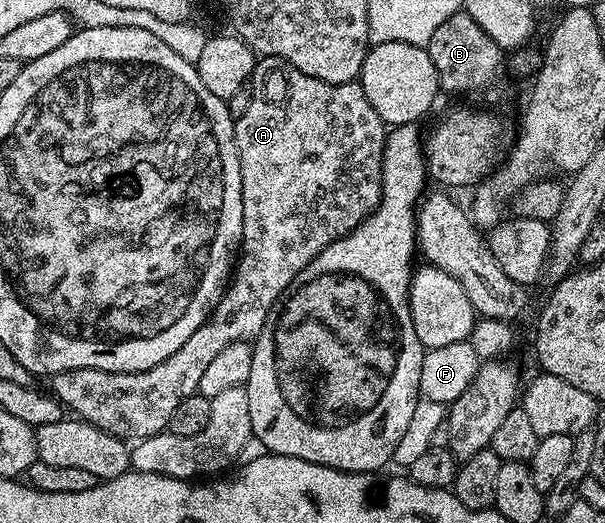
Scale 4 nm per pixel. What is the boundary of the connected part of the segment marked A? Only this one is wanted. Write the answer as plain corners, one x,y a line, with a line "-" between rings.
267,54
254,63
248,93
250,99
244,112
234,118
244,208
240,253
222,299
214,305
209,318
176,348
176,352
172,352
172,356
168,356
168,360
152,368
140,372
104,372
100,368
75,366
59,369
62,371
50,382
49,389
54,397
71,415
117,438
141,440
165,431
180,400
198,393
200,376
204,376
213,357
228,348
228,344
257,338
276,303
299,277
303,265
337,238
352,233
354,227
377,207
382,195
382,145
386,143
388,130
376,108
368,104
361,81
328,84
300,72
300,68
288,64
288,60

